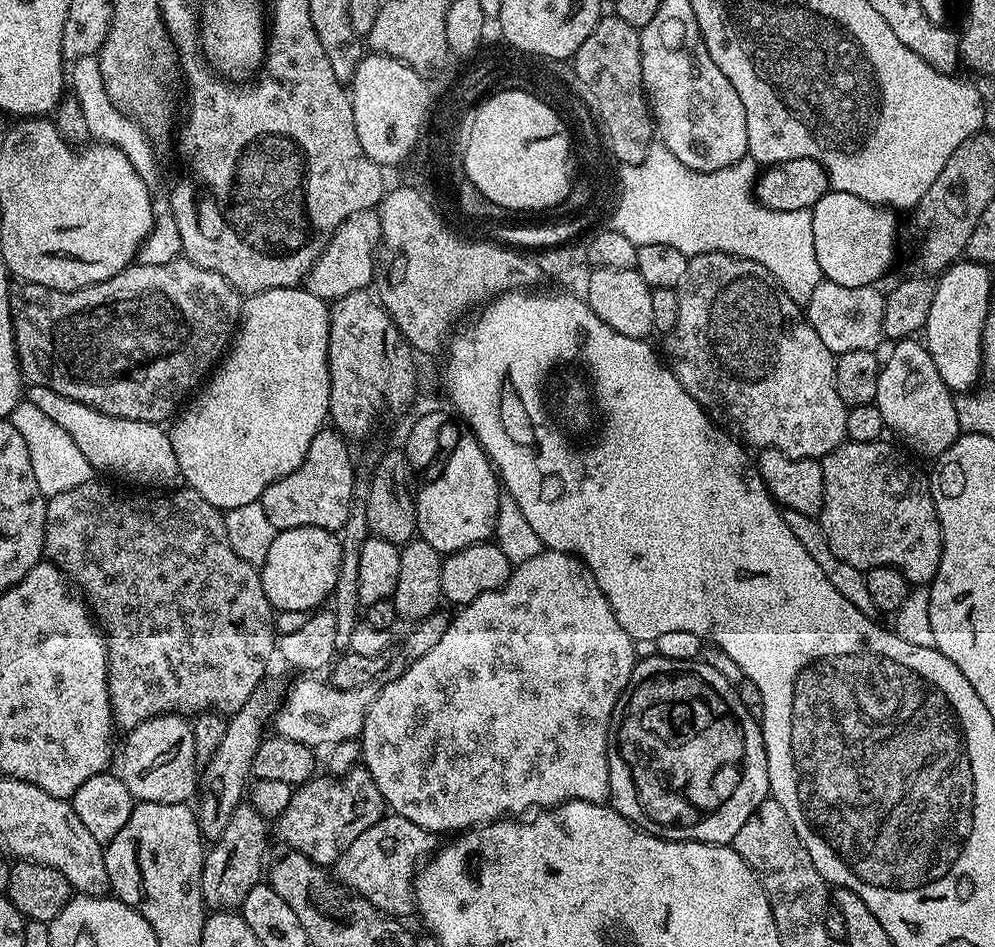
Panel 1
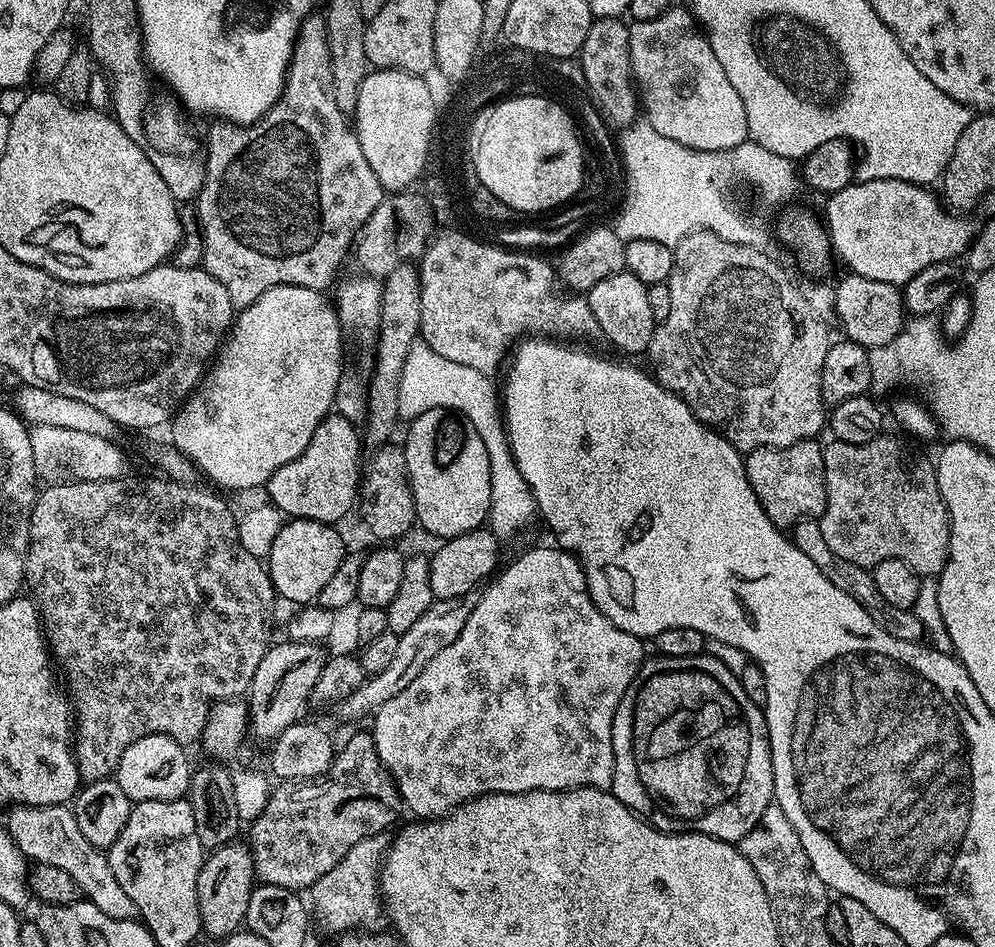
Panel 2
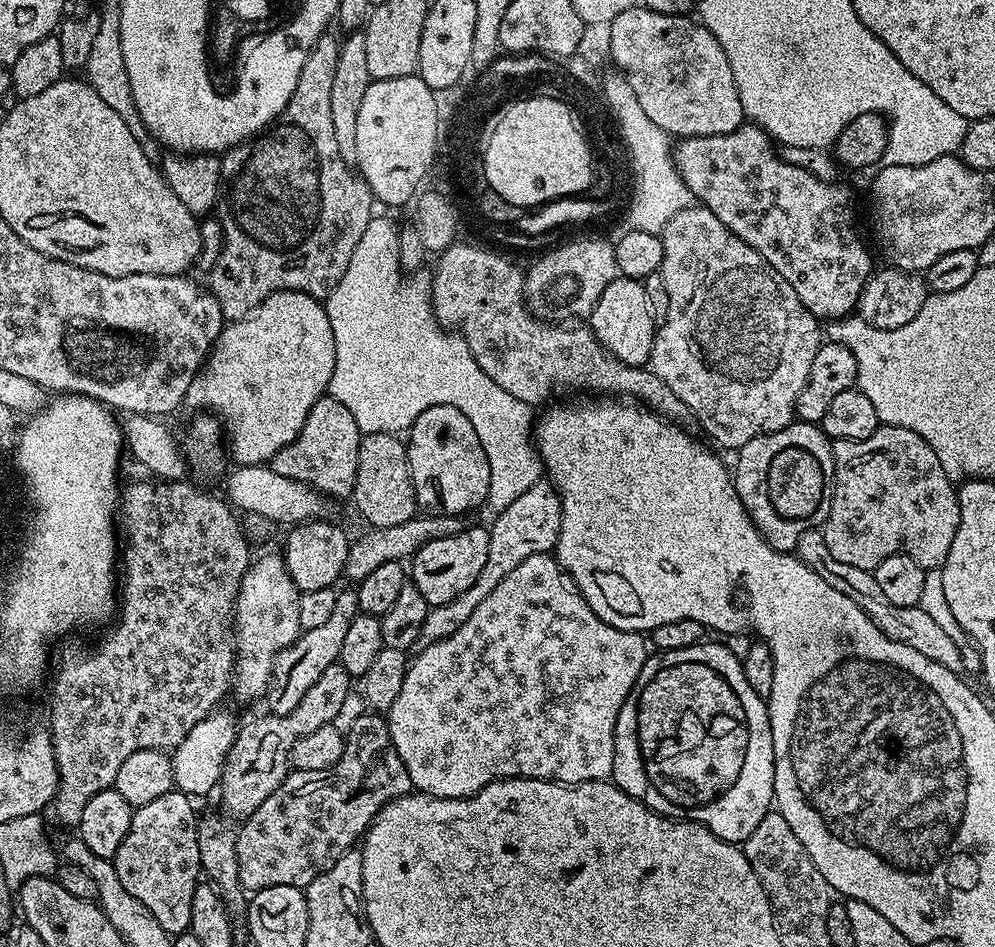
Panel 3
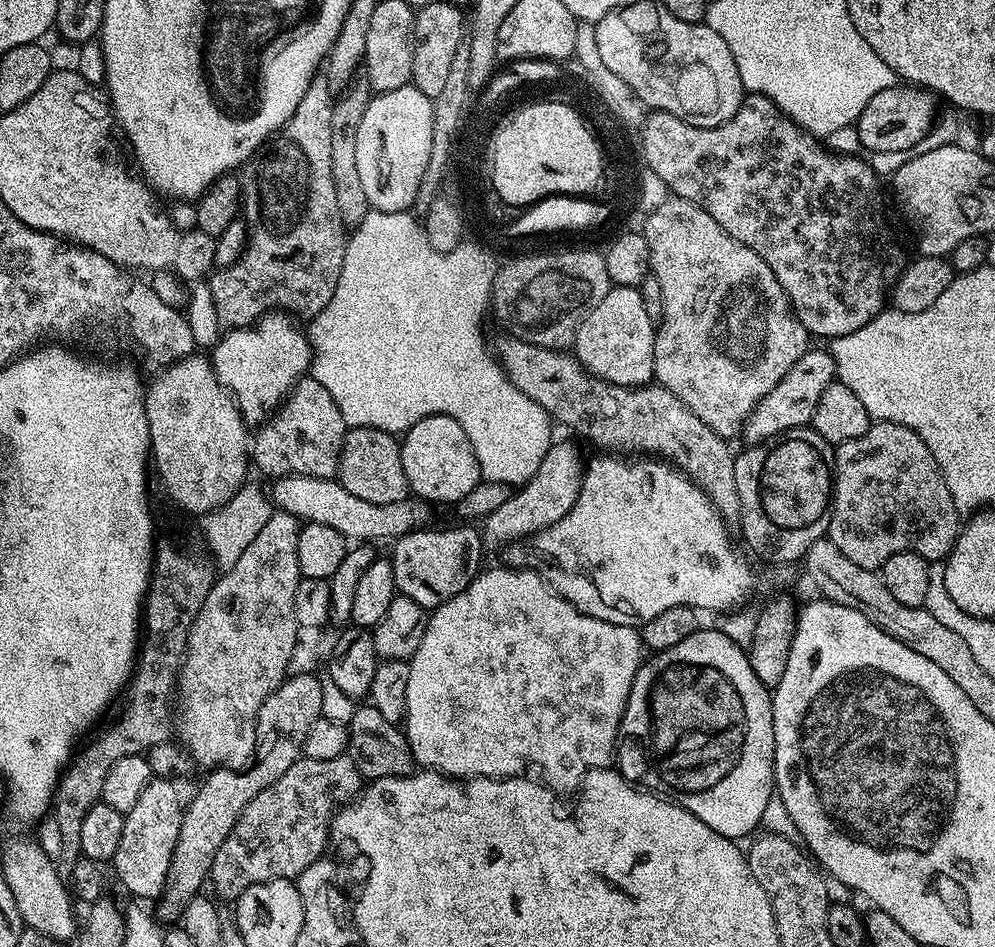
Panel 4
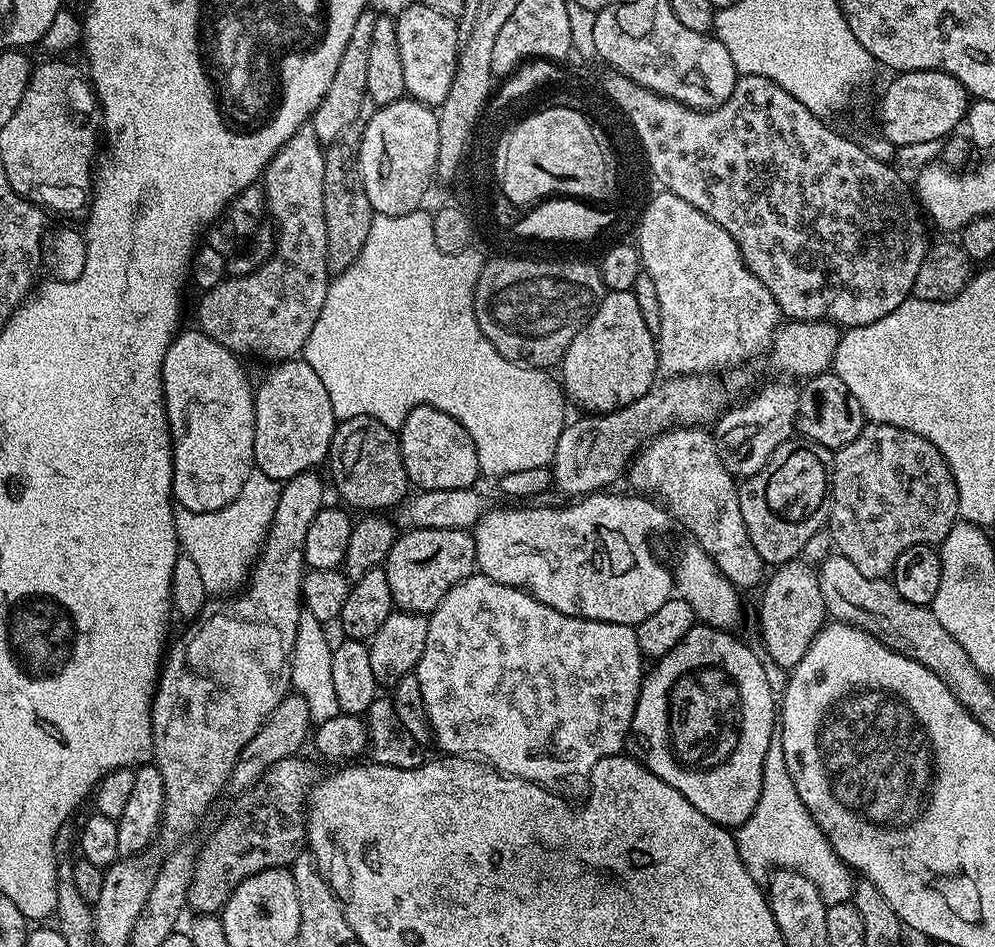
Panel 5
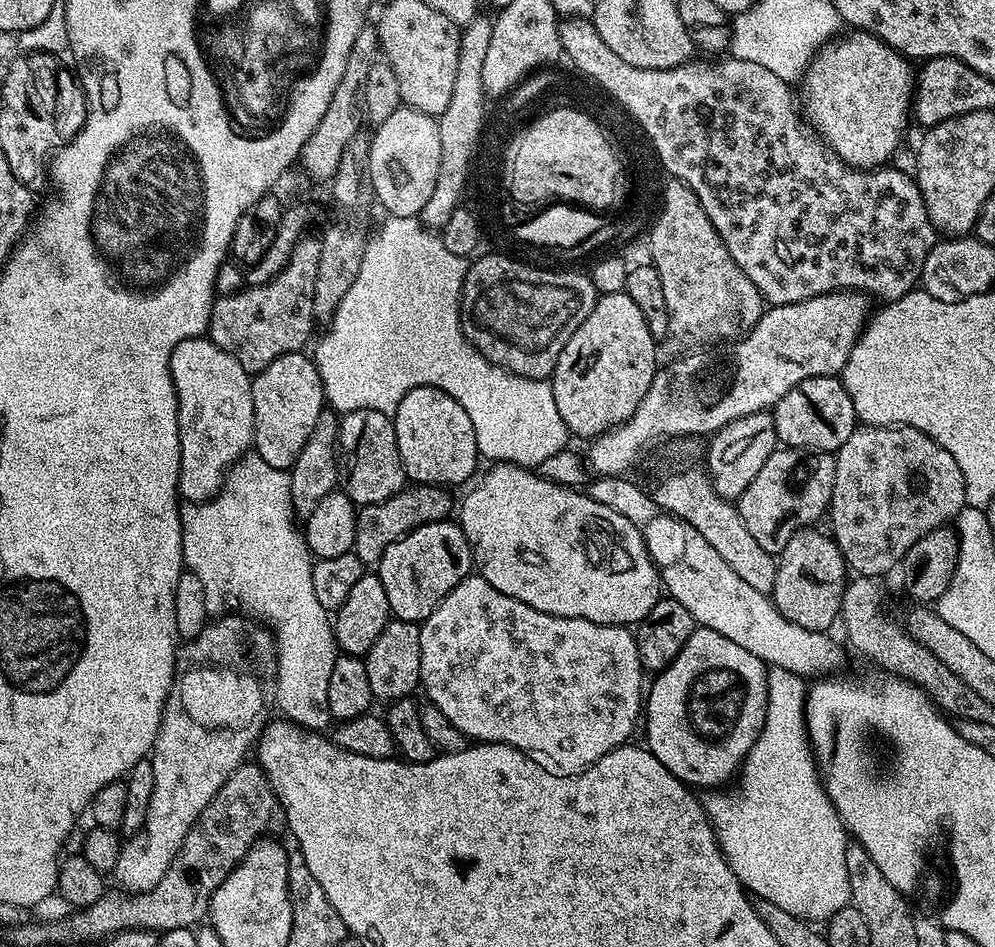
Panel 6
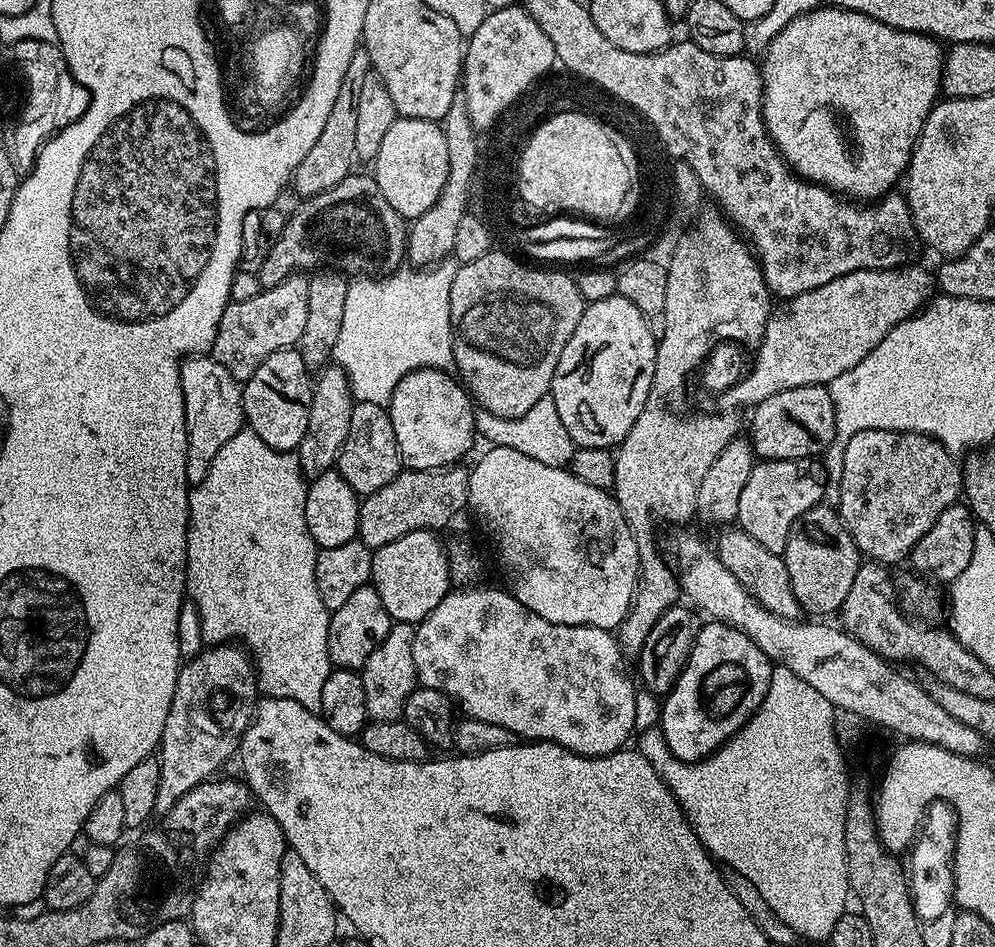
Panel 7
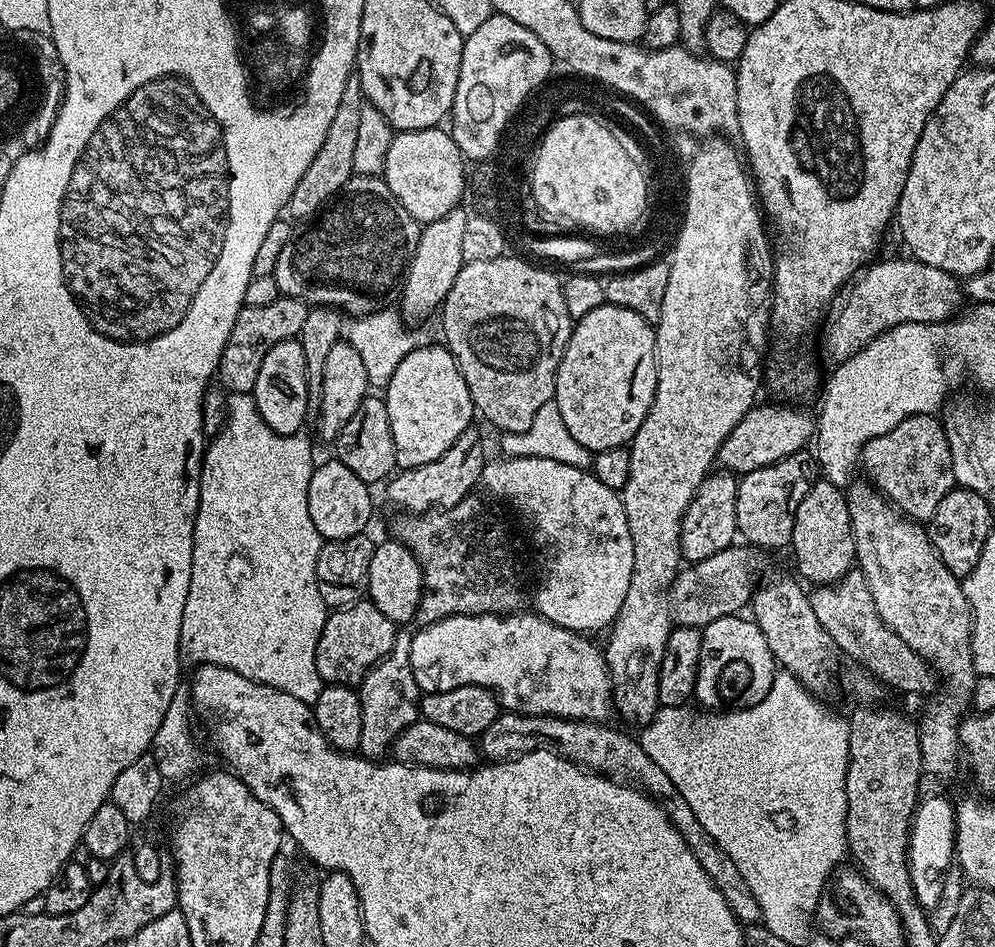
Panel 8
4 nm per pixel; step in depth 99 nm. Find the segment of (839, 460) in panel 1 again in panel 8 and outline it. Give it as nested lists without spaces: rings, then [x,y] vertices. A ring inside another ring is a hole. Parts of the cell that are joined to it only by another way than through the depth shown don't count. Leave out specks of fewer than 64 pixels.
[[[935,415],[911,416],[898,422],[898,426],[894,426],[894,430],[885,436],[864,444],[862,464],[863,460],[864,468],[868,471],[867,479],[876,491],[910,520],[931,520],[934,510],[938,510],[938,502],[942,502],[942,498],[957,487],[944,425]]]

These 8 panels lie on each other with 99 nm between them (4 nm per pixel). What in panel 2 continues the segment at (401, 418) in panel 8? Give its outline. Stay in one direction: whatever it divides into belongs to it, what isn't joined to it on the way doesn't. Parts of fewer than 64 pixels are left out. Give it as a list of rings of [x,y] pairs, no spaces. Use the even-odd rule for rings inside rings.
[[[435,408],[426,410],[421,416],[415,417],[408,428],[408,437],[402,440],[404,457],[406,458],[406,470],[408,471],[408,481],[412,484],[412,497],[414,498],[414,510],[416,511],[416,524],[424,527],[432,536],[440,536],[441,541],[453,540],[455,536],[461,536],[467,532],[473,532],[475,528],[485,527],[488,511],[490,510],[490,454],[486,454],[486,446],[482,438],[478,438],[478,430],[464,416],[458,412],[453,412],[450,408]]]

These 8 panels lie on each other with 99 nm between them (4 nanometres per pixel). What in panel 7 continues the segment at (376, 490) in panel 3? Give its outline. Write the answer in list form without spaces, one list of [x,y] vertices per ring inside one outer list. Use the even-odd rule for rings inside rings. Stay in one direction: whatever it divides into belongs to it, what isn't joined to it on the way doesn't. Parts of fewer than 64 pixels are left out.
[[[356,402],[350,414],[350,430],[346,430],[346,442],[340,447],[338,471],[361,497],[374,490],[382,490],[402,470],[398,442],[394,438],[394,426],[387,407],[374,402]]]

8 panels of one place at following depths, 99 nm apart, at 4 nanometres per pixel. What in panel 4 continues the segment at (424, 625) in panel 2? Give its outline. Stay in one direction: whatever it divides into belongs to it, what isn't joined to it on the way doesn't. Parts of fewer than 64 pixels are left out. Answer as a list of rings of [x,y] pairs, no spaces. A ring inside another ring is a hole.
[[[553,443],[546,458],[542,458],[542,466],[534,470],[534,478],[527,480],[519,490],[513,491],[512,496],[506,498],[502,506],[498,506],[498,510],[484,517],[483,547],[503,549],[536,532],[543,532],[544,529],[554,526],[554,522],[566,518],[566,514],[570,514],[580,493],[580,483],[584,480],[585,467],[585,461],[583,459],[580,461],[580,452],[574,445]]]

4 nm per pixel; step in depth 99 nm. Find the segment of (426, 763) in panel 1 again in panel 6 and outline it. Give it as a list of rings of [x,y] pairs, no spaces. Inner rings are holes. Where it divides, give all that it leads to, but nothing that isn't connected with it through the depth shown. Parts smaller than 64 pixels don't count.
[[[470,574],[462,582],[458,582],[458,586],[454,586],[454,590],[450,590],[450,594],[446,594],[443,602],[422,621],[420,645],[422,646],[420,667],[422,692],[428,695],[427,699],[435,708],[446,714],[446,718],[455,728],[469,738],[475,738],[485,744],[505,744],[517,748],[519,752],[535,754],[545,761],[553,760],[557,764],[555,767],[560,770],[583,770],[598,762],[598,758],[610,754],[610,750],[629,743],[633,739],[632,731],[635,728],[637,731],[638,721],[642,716],[640,683],[643,682],[645,673],[640,666],[636,637],[627,627],[618,624],[595,624],[582,618],[562,618],[542,614],[542,610],[534,610],[534,606],[526,606],[526,602],[518,602],[518,598],[510,598],[510,594],[502,594],[502,590],[494,590],[494,586],[486,582],[486,578],[478,574]]]

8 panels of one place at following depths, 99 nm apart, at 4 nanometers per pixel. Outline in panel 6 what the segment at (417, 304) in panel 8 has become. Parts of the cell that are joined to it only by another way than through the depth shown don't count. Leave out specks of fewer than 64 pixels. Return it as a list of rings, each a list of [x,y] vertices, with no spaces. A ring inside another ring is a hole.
[[[477,14],[469,24],[463,25],[458,46],[458,70],[454,73],[454,91],[450,94],[450,106],[440,117],[438,138],[442,142],[442,162],[438,166],[438,182],[434,182],[434,191],[422,206],[418,217],[421,224],[429,230],[443,230],[450,225],[450,214],[454,214],[464,198],[463,186],[466,172],[471,166],[470,154],[477,141],[477,129],[480,129],[480,72],[485,65],[486,53],[490,47],[492,20]]]

